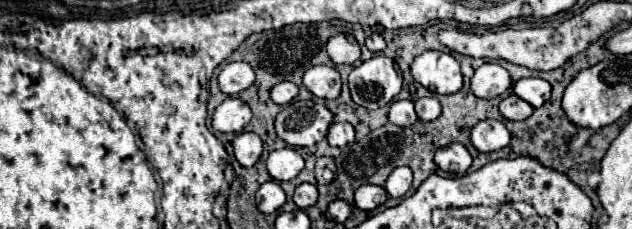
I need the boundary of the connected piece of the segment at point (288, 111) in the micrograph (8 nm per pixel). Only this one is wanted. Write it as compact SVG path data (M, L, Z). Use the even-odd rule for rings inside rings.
M293 100L275 118L277 136L289 146L313 146L321 142L333 114L313 100Z

